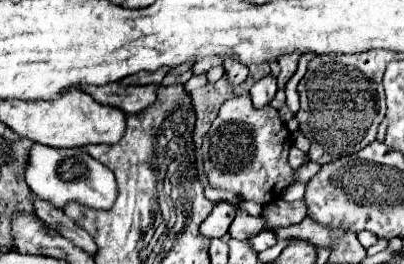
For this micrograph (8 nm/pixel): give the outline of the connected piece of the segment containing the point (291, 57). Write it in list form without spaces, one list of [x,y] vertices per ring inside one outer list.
[[[285,54],[285,58],[281,58],[281,62],[277,62],[279,68],[281,68],[281,72],[279,72],[279,76],[277,76],[277,82],[279,82],[281,88],[283,88],[283,86],[287,84],[287,80],[293,76],[293,72],[295,72],[295,68],[297,68],[297,60],[299,60],[299,54]]]

